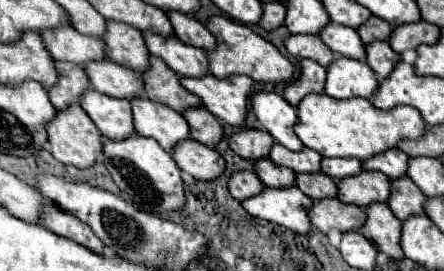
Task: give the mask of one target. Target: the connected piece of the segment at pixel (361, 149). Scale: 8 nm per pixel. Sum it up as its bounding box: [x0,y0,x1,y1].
[293,93,425,161]

